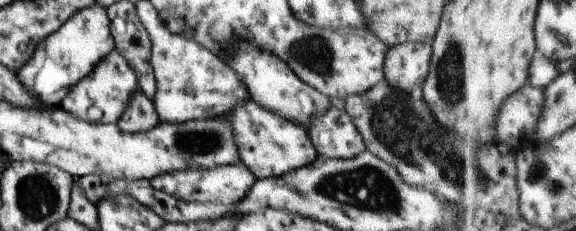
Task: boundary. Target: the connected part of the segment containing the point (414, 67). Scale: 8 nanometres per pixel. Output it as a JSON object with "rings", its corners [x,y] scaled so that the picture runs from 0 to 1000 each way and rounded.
{"rings":[[[701,182],[674,208],[667,268],[674,372],[714,398],[734,372],[747,299],[750,190]]]}

